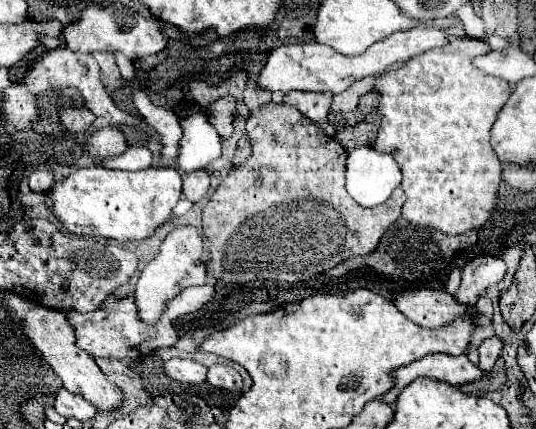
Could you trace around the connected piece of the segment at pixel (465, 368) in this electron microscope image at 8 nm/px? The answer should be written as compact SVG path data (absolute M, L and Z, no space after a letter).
M431 354L427 358L415 360L409 366L401 366L391 372L393 388L383 394L383 402L395 404L401 390L411 384L415 378L431 378L439 382L447 382L451 386L461 386L465 382L475 382L483 376L479 366L469 362L465 354L449 356L449 354Z

